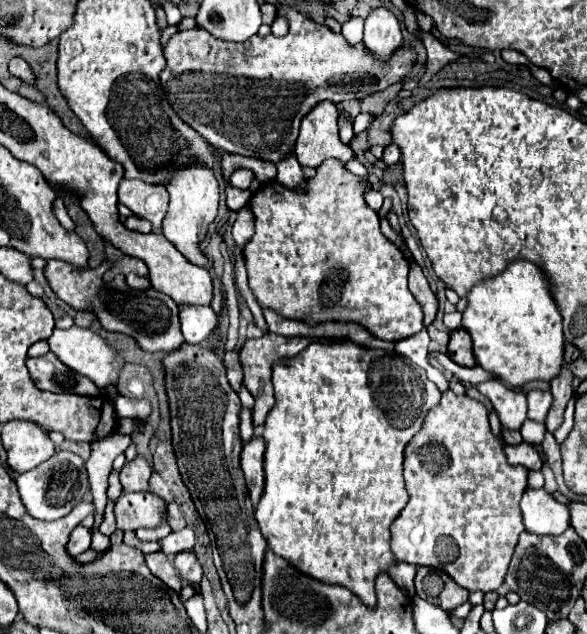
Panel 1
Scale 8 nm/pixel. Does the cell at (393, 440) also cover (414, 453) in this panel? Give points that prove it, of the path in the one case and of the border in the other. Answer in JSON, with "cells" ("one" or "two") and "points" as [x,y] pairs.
{"cells":"two","points":[[405,507],[408,502],[408,492],[403,476],[404,451],[411,438],[421,429],[427,412],[430,412],[431,408],[438,404]]}

